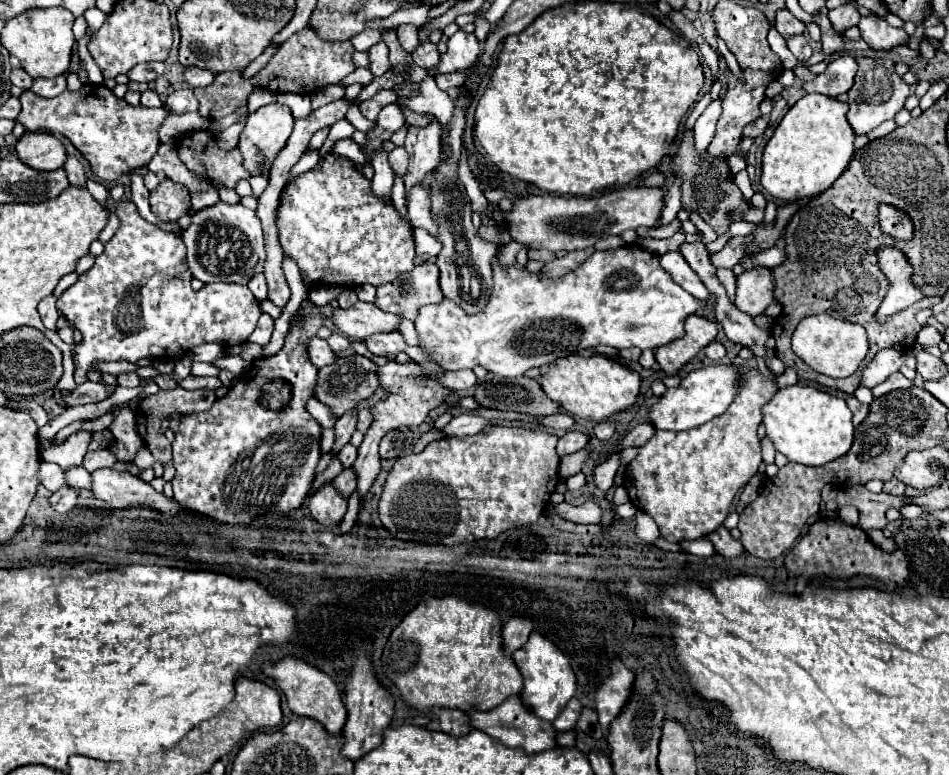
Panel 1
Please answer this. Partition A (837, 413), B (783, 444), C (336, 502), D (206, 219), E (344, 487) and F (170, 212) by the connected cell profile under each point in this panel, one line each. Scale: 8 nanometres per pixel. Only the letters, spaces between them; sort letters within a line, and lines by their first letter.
A B
C
D
E
F

